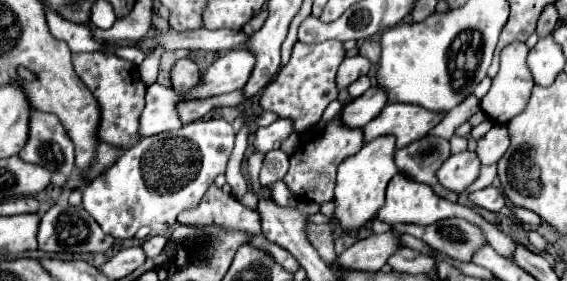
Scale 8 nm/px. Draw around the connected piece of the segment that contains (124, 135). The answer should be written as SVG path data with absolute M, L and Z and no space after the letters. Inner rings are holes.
M75 54L73 68L81 82L91 90L99 104L99 126L97 138L109 144L121 144L121 148L131 148L137 142L137 120L145 104L145 84L139 78L137 66L115 54Z

